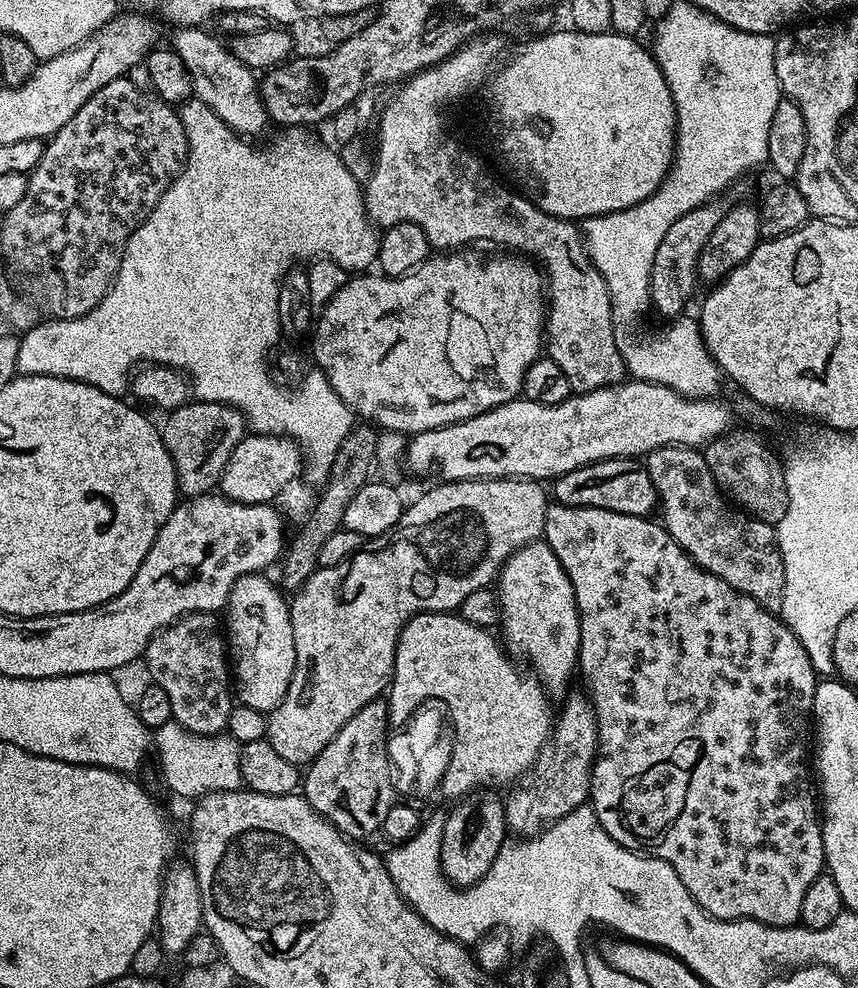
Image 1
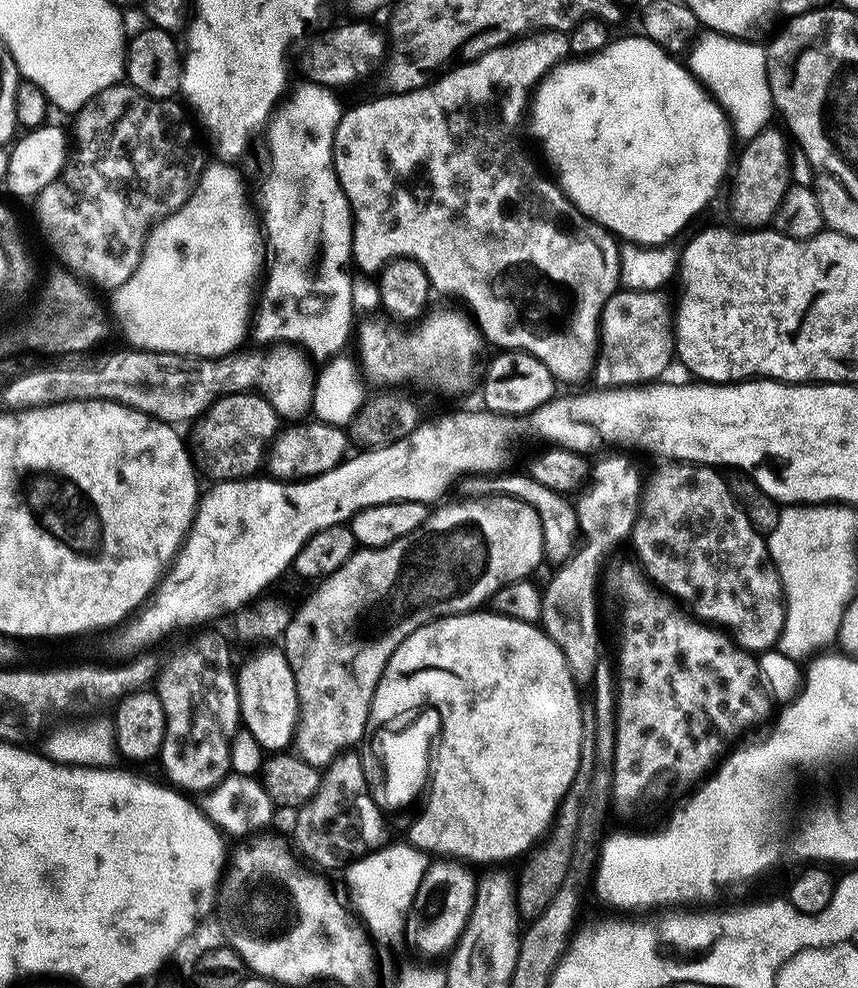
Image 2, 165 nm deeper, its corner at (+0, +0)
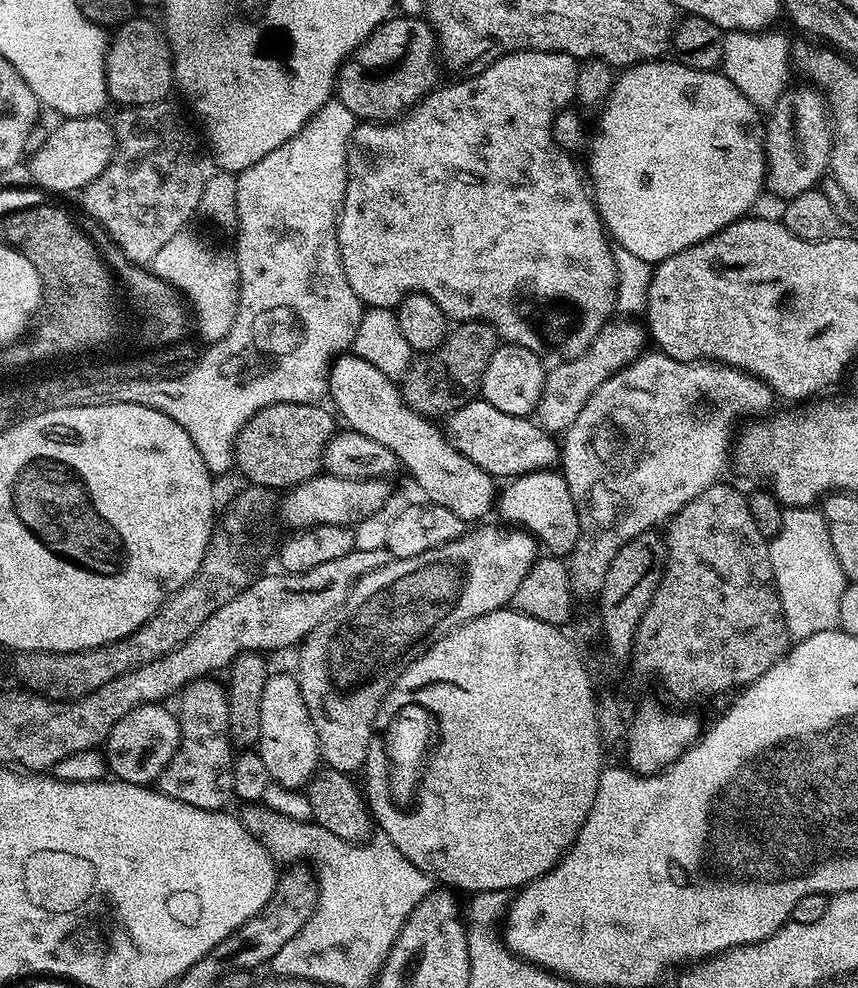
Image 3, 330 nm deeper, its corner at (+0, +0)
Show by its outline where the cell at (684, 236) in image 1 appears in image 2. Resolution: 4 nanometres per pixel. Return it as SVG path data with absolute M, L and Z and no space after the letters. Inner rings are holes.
M617 290L606 302L604 313L600 316L600 342L596 357L596 371L594 380L600 388L627 388L629 386L643 386L659 381L660 376L676 356L676 329L674 327L674 308L668 305L668 300L660 290L643 293L642 298L624 300L625 293Z

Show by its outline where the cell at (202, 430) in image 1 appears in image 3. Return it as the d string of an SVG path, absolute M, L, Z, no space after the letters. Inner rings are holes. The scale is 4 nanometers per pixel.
M271 404L246 424L236 439L235 467L249 485L273 490L291 490L321 475L324 451L338 428L331 411L314 404Z

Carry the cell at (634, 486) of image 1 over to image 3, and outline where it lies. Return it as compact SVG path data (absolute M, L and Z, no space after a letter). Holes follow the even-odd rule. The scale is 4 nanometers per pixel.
M475 398L446 417L446 435L459 452L494 478L515 478L528 472L551 469L562 460L562 448L553 433L545 432L535 419L502 414L490 402Z

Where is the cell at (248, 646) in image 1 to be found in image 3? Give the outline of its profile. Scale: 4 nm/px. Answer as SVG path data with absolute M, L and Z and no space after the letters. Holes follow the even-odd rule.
M273 671L262 690L262 726L258 753L271 779L283 788L303 789L318 772L322 760L318 734L306 710L300 681L293 673L291 676L288 672Z

